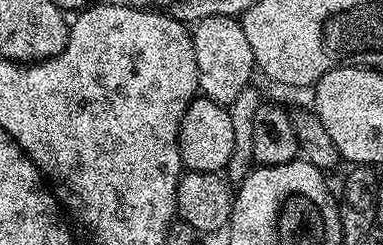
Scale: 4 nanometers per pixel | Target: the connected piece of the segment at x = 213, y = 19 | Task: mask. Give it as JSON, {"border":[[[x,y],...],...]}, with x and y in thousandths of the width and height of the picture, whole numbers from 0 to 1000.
{"border":[[[548,65],[499,110],[507,245],[517,261],[520,380],[582,433],[603,433],[632,371],[650,363],[648,335],[668,286],[663,212],[642,167],[642,131],[624,82],[601,65]]]}

